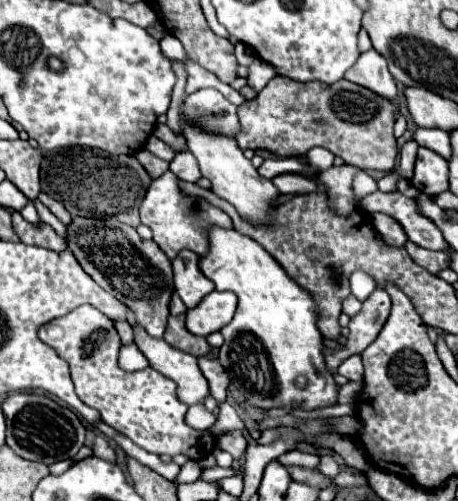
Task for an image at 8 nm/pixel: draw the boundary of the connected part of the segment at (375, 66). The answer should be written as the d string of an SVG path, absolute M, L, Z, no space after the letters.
M376 49L362 53L354 67L344 73L344 79L368 87L370 91L376 91L378 95L388 97L392 101L396 99L396 81L388 71L386 59Z

